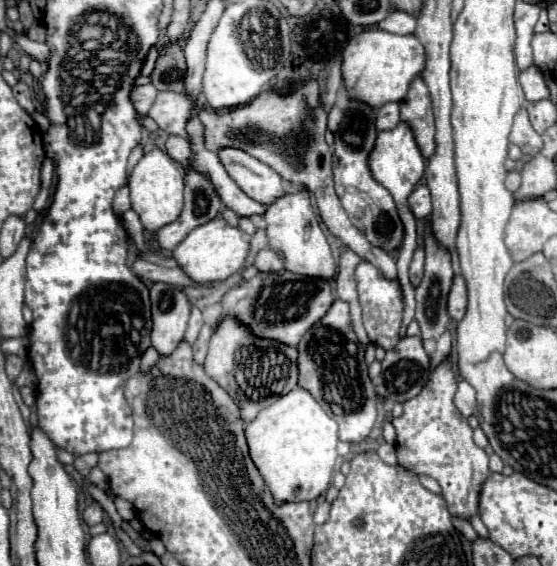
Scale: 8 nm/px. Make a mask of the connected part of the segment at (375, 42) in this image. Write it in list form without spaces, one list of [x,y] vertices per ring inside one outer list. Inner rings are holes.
[[[366,29],[354,35],[346,45],[342,77],[350,97],[366,101],[376,109],[388,101],[402,101],[410,89],[410,83],[422,75],[424,67],[426,51],[416,35],[394,35],[382,29]]]

